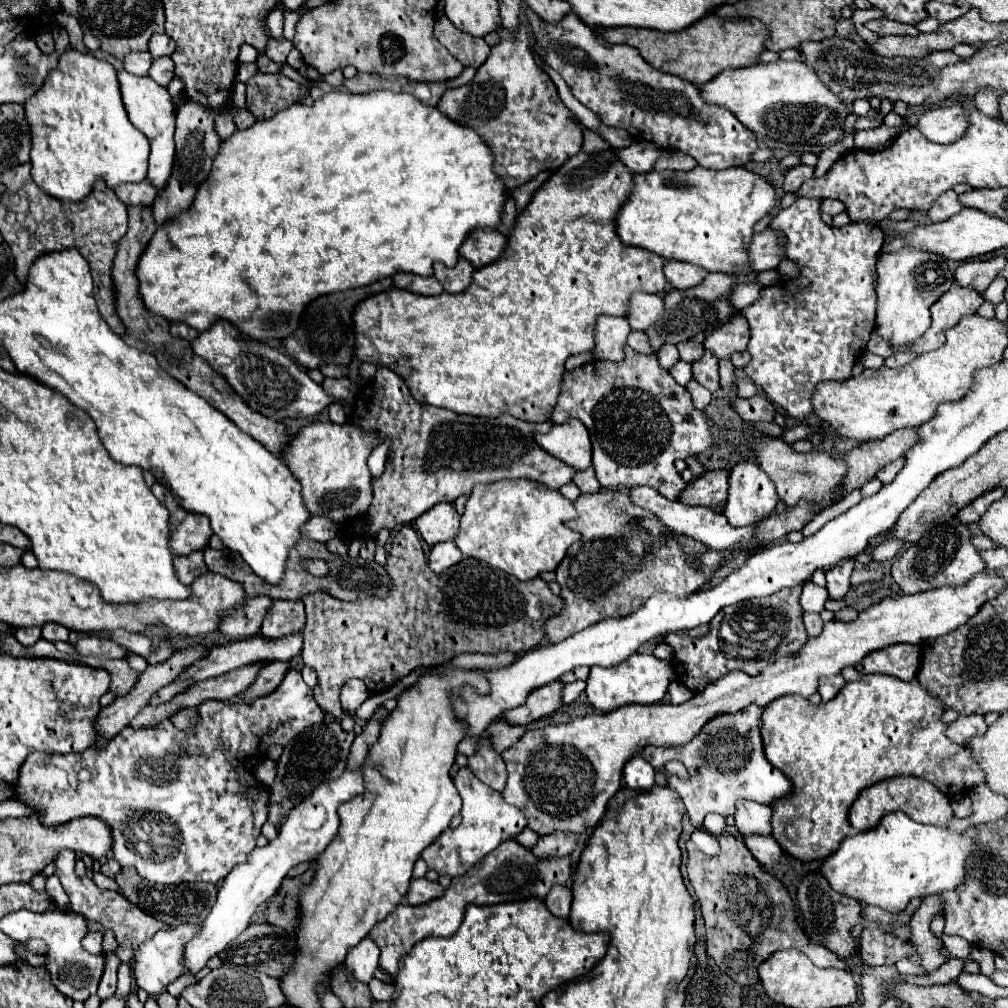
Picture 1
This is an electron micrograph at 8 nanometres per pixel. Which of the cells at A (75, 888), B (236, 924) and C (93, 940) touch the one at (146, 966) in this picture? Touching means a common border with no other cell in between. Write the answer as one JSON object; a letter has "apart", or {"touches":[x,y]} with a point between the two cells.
{"A":{"touches":[147,939]},"B":{"touches":[184,948]},"C":"apart"}

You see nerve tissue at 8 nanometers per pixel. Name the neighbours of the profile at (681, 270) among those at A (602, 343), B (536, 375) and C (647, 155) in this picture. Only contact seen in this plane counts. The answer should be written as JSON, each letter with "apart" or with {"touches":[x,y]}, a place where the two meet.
{"A":"apart","B":{"touches":[664,273]},"C":"apart"}

